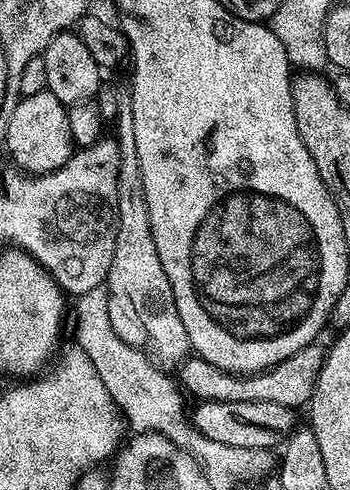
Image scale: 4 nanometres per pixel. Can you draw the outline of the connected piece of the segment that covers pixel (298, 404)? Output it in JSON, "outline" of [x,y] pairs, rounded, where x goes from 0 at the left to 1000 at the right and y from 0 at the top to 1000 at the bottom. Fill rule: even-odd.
{"outline":[[[891,700],[860,708],[860,716],[837,716],[826,733],[783,745],[777,753],[757,753],[749,761],[720,761],[714,765],[686,765],[677,761],[646,761],[640,753],[609,749],[586,733],[546,724],[511,747],[506,755],[506,778],[537,804],[546,802],[569,818],[640,818],[643,822],[803,822],[803,831],[854,839],[860,831],[886,829],[889,808],[906,790],[906,773],[917,765],[917,749],[934,731],[934,712],[911,706],[911,700]]]}

